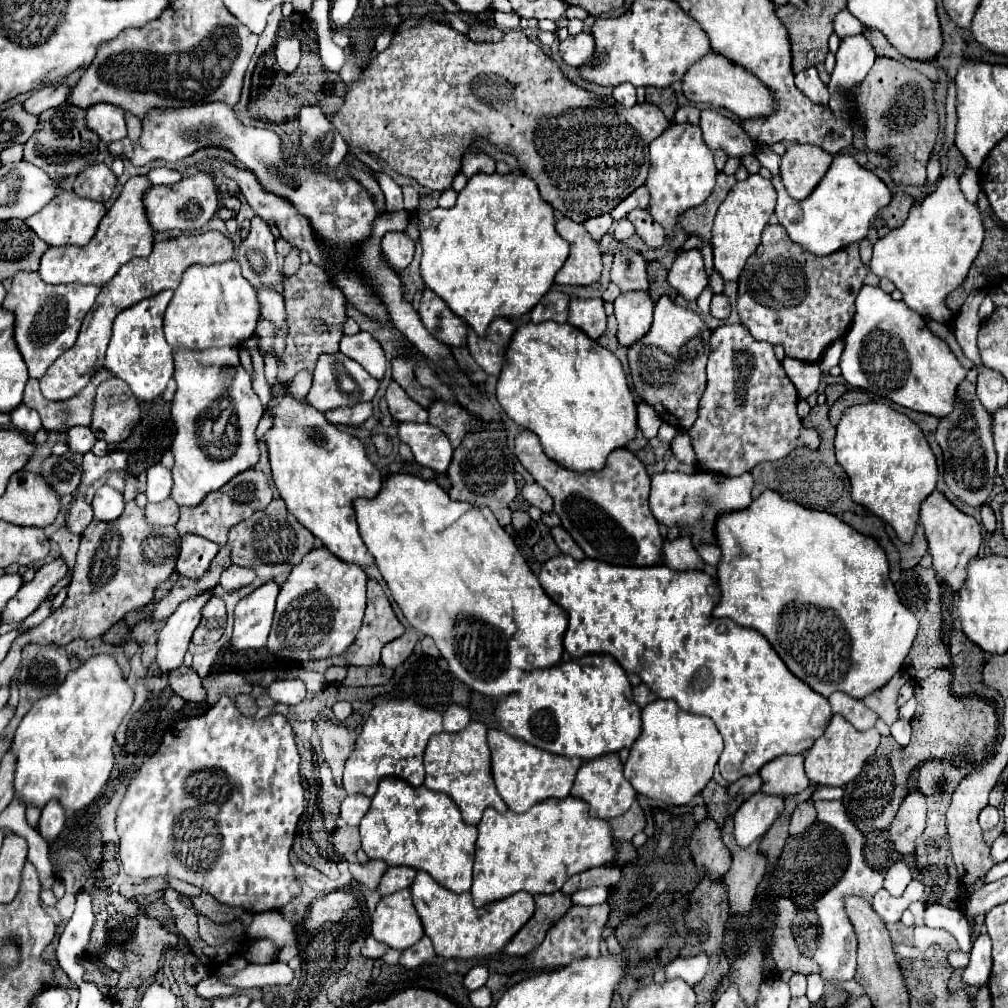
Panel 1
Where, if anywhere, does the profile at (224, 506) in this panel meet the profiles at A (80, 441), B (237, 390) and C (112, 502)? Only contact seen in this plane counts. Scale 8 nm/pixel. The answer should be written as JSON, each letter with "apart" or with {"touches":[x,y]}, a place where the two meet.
{"A":"apart","B":{"touches":[216,489]},"C":"apart"}

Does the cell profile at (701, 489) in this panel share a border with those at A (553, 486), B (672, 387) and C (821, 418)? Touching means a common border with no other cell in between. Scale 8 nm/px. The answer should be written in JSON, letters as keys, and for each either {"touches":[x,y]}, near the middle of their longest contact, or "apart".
{"A":{"touches":[649,502]},"B":"apart","C":{"touches":[753,484]}}

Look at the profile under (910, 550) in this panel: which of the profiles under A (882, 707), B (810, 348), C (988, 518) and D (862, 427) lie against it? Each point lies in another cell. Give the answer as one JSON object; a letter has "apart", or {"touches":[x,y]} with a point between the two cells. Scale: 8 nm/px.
{"A":"apart","B":"apart","C":"apart","D":{"touches":[912,537]}}

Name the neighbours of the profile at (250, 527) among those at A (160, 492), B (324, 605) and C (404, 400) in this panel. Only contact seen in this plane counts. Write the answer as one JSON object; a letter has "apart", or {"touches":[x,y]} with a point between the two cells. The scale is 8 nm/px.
{"A":"apart","B":{"touches":[300,561]},"C":"apart"}

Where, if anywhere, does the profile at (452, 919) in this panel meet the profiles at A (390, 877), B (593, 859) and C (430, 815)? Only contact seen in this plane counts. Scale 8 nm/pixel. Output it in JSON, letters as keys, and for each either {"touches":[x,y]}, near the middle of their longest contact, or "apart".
{"A":{"touches":[413,879]},"B":{"touches":[498,900]},"C":{"touches":[442,885]}}

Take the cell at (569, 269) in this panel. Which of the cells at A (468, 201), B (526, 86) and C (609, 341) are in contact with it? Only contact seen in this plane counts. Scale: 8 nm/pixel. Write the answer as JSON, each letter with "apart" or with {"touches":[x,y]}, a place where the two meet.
{"A":{"touches":[568,249]},"B":{"touches":[573,220]},"C":"apart"}

